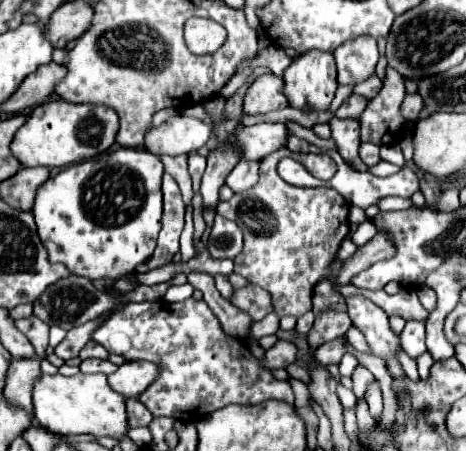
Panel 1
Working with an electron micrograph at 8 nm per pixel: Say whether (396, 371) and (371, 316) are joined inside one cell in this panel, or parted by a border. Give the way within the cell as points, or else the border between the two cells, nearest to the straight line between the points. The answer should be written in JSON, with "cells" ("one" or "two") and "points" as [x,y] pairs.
{"cells":"one","points":[[393,345]]}

